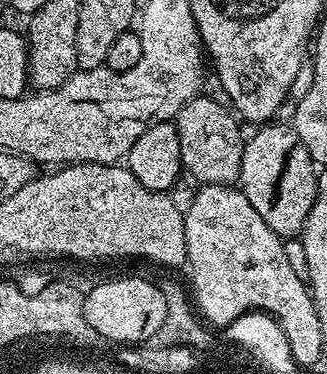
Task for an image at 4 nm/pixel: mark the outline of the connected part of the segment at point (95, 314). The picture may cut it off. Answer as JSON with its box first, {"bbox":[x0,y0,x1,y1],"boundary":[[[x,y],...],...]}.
{"bbox":[84,276,166,346],"boundary":[[[124,276],[121,280],[108,280],[105,284],[96,284],[84,296],[84,318],[89,329],[108,340],[117,340],[117,345],[134,346],[139,341],[149,339],[162,326],[166,315],[166,300],[156,282],[143,280],[140,276]]]}

